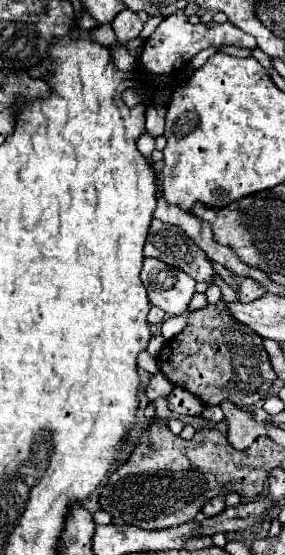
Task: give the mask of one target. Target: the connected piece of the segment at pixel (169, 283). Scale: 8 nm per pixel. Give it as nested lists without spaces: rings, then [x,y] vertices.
[[[151,257],[143,263],[141,281],[147,287],[151,305],[157,305],[169,315],[181,315],[187,311],[197,285],[187,273]]]

